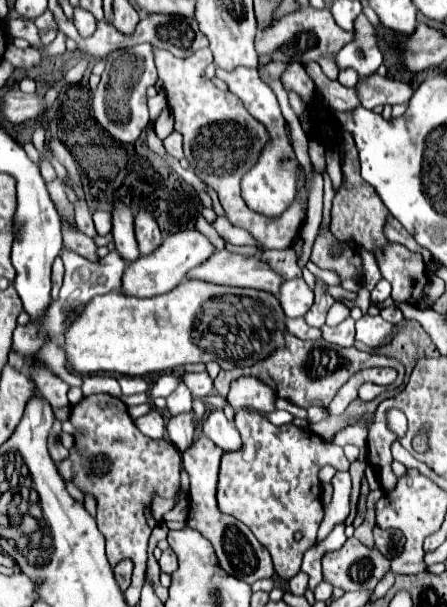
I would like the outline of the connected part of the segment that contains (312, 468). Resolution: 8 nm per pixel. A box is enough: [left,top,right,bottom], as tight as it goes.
[216,409,351,579]

